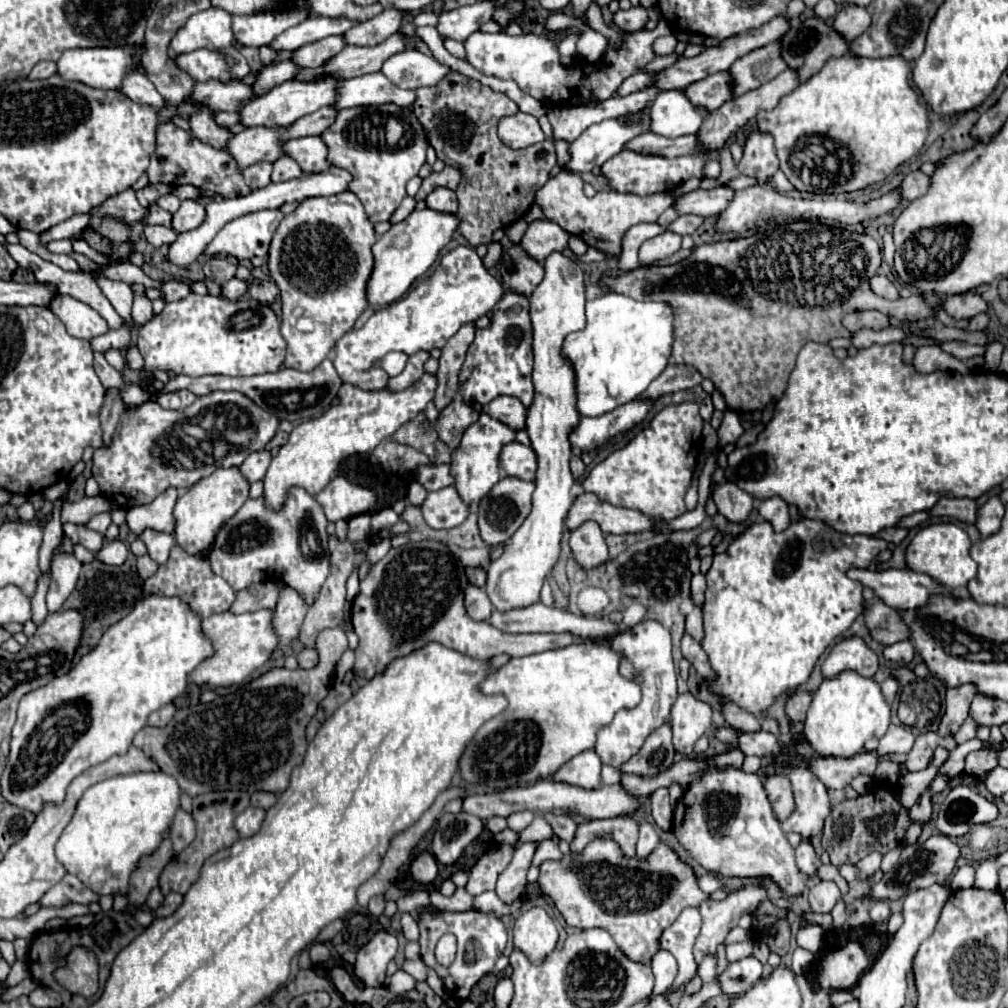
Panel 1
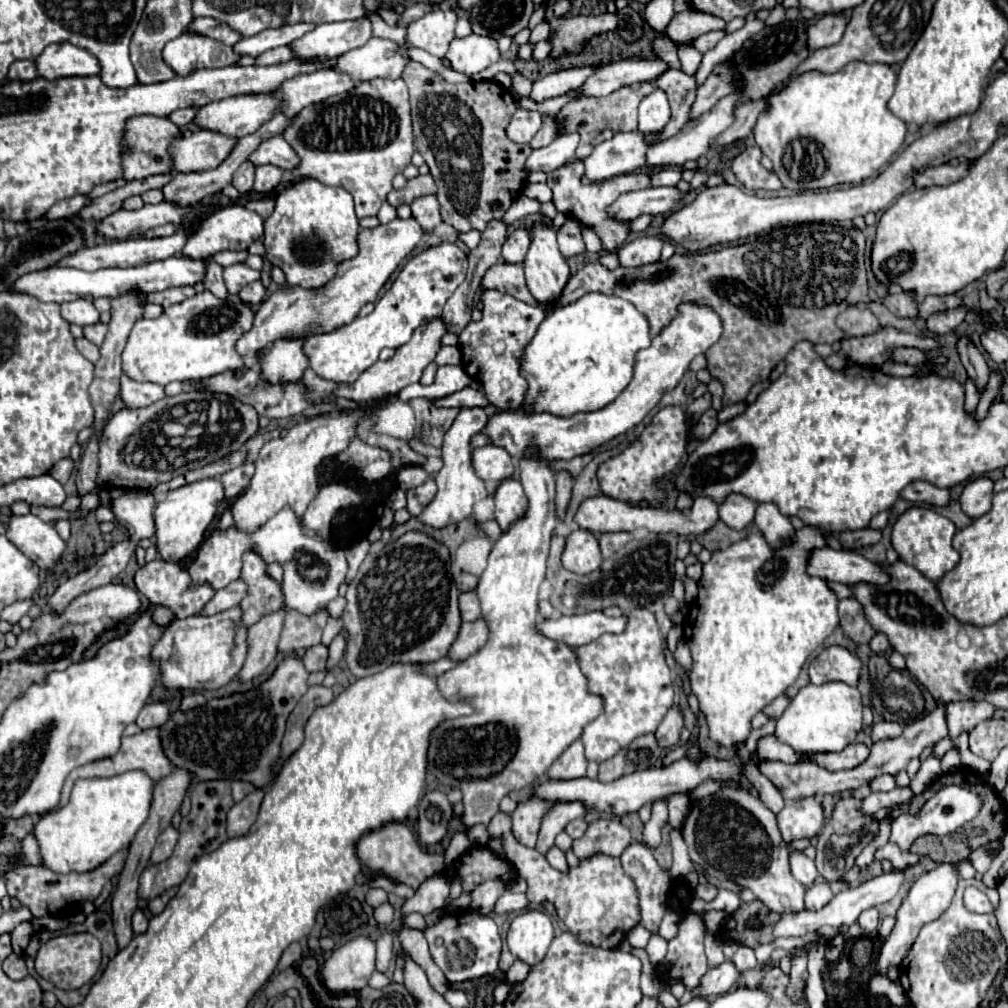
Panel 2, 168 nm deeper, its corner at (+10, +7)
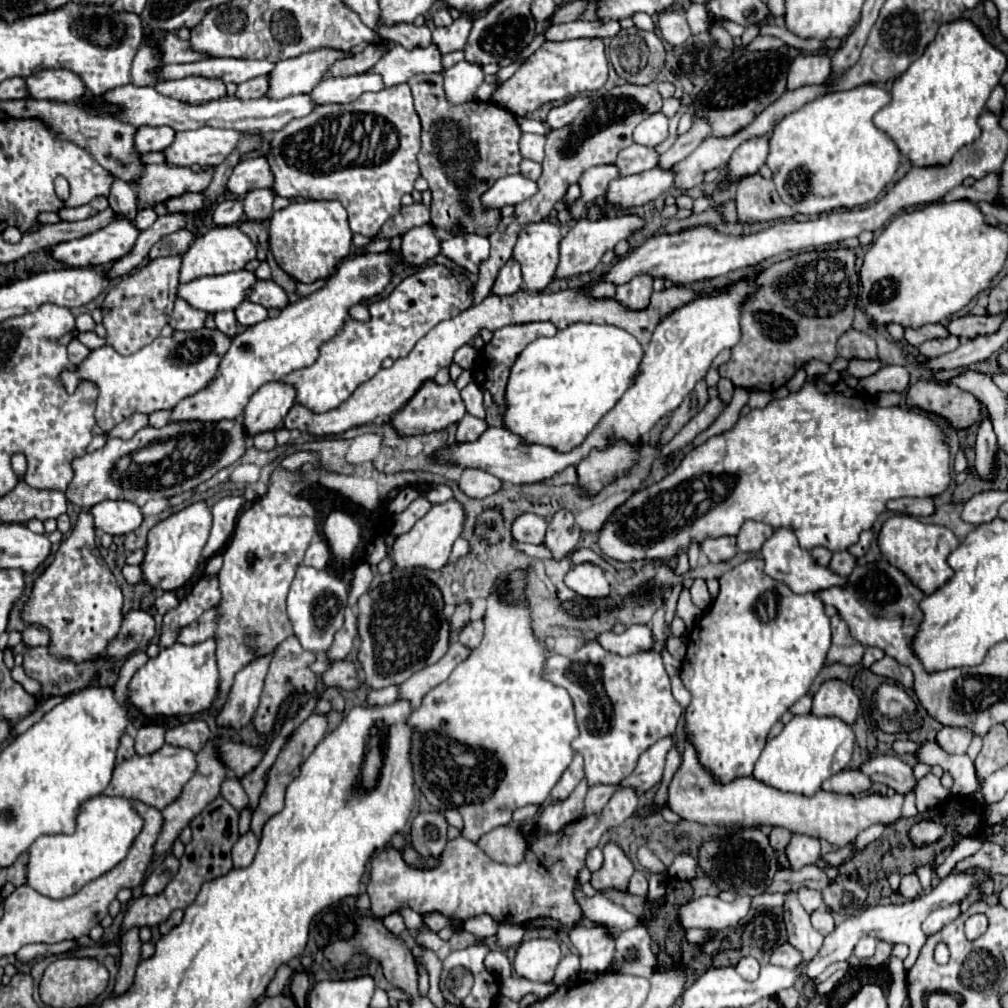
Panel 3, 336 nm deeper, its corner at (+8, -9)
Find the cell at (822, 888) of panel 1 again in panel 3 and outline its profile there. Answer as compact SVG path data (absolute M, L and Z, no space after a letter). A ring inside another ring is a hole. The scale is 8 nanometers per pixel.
M818 910L818 912L812 912L812 926L822 932L824 936L828 936L832 930L834 930L834 918L828 910Z

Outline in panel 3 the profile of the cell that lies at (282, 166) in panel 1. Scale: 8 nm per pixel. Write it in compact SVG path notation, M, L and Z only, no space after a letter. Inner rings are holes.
M270 188L250 190L244 198L244 214L252 222L264 222L272 214L274 192Z

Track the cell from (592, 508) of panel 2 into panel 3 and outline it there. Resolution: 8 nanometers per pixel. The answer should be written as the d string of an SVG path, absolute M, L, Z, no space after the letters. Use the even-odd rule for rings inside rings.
M724 536L718 540L706 540L706 542L702 542L700 550L708 556L710 562L726 562L738 554L738 546L736 546L734 536Z

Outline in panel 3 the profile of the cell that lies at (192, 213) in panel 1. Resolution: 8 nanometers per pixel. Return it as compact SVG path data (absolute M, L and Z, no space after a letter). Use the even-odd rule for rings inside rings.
M114 220L108 226L78 238L48 248L50 258L70 268L88 268L110 264L122 258L136 242L140 230L130 220Z

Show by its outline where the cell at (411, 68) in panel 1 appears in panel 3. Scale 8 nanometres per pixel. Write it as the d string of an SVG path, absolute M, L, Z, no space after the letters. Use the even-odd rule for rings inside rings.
M368 72L344 78L326 78L310 92L310 100L318 106L348 104L354 102L364 92L378 92L382 88L384 88L382 78L378 74Z

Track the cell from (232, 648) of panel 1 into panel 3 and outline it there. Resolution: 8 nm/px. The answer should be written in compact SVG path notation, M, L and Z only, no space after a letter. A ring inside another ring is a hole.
M210 638L196 646L174 644L160 650L156 658L150 658L130 680L128 698L146 716L192 716L210 708L218 690L218 666L216 666L216 640Z

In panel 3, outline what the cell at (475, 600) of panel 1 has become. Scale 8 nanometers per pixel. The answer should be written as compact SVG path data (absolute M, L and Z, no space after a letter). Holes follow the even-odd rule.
M476 620L476 622L470 622L470 624L458 634L458 640L460 640L460 644L464 644L466 648L474 650L474 648L480 644L482 634L484 634L484 622L482 622L482 620Z

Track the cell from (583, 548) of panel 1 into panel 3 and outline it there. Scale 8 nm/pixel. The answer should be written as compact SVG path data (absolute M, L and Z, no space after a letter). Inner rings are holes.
M578 564L566 574L566 586L584 598L606 598L610 584L604 572L594 564Z

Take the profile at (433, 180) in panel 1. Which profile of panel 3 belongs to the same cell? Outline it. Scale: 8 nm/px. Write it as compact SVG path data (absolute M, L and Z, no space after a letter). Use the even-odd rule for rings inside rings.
M414 202L412 206L404 206L404 208L398 212L396 220L390 218L390 220L382 226L380 234L376 234L372 240L404 236L408 230L412 230L412 228L416 228L416 226L424 226L424 224L430 224L430 210L428 210L428 206Z

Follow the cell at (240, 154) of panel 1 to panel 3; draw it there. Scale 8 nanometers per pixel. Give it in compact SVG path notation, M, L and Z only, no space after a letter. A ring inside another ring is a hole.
M166 164L144 166L140 178L134 182L136 206L138 210L152 208L186 192L204 192L212 180L212 172L214 168L194 172L192 168L170 168Z

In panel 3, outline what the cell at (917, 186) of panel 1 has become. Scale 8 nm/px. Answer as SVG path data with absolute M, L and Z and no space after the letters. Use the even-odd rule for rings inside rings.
M988 174L982 180L976 180L974 186L970 186L970 188L966 188L966 186L954 188L952 192L948 192L944 196L944 200L946 202L952 202L952 200L970 200L970 202L986 200L986 202L996 204L998 202L998 186L1000 186L998 174Z

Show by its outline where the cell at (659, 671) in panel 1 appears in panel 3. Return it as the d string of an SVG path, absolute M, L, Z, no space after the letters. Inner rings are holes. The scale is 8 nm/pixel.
M588 640L572 656L548 656L542 676L564 688L572 698L580 730L572 740L572 748L584 758L590 786L616 784L630 776L640 754L660 738L672 736L682 716L658 652L638 652L624 658L604 650L598 640Z

